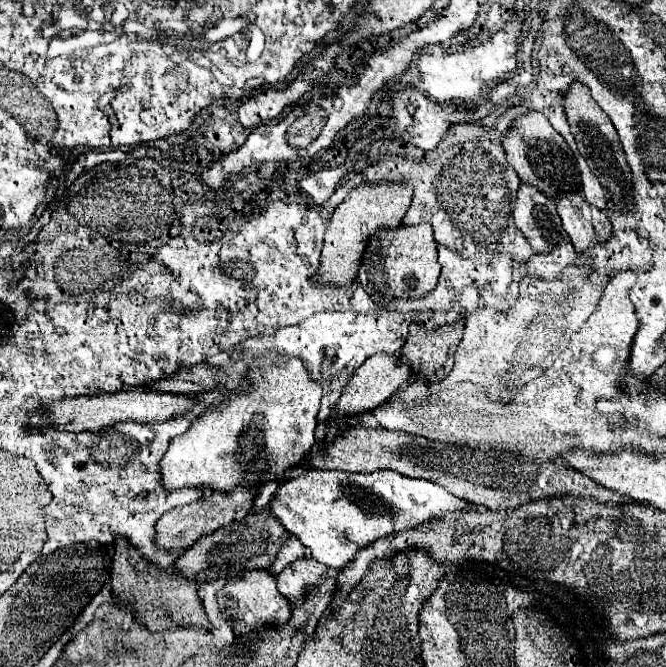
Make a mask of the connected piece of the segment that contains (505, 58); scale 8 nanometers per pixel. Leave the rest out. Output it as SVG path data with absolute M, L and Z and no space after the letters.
M517 19L511 21L503 31L495 33L489 41L477 47L469 47L463 53L445 53L445 55L423 53L417 65L427 95L439 103L469 101L467 103L479 105L488 99L488 90L493 87L493 81L499 81L499 77L507 77L517 69L517 45L523 35L519 23L521 21Z

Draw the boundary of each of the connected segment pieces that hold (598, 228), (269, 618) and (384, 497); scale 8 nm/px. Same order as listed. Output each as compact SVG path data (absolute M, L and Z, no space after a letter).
M579 193L557 197L557 213L577 253L607 243L613 237L613 225L607 213L587 203Z
M265 569L247 571L243 577L231 577L227 585L217 593L219 607L233 629L233 633L251 633L255 627L281 627L287 625L291 619L291 603L279 593L275 577L269 575Z
M309 471L283 481L271 503L271 511L281 519L287 531L311 549L313 559L337 571L345 569L355 559L357 551L369 547L375 539L383 539L383 535L409 531L409 527L439 519L447 511L471 509L473 505L451 495L445 487L395 471Z

